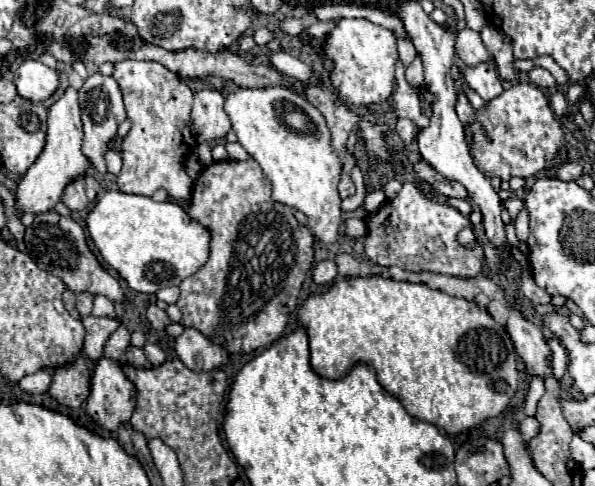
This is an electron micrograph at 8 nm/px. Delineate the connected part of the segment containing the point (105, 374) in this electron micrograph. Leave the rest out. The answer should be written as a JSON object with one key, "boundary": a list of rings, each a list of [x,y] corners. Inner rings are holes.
{"boundary":[[[100,358],[94,368],[86,412],[104,430],[114,432],[122,422],[130,420],[134,404],[136,388],[126,378],[120,364],[110,358]]]}

